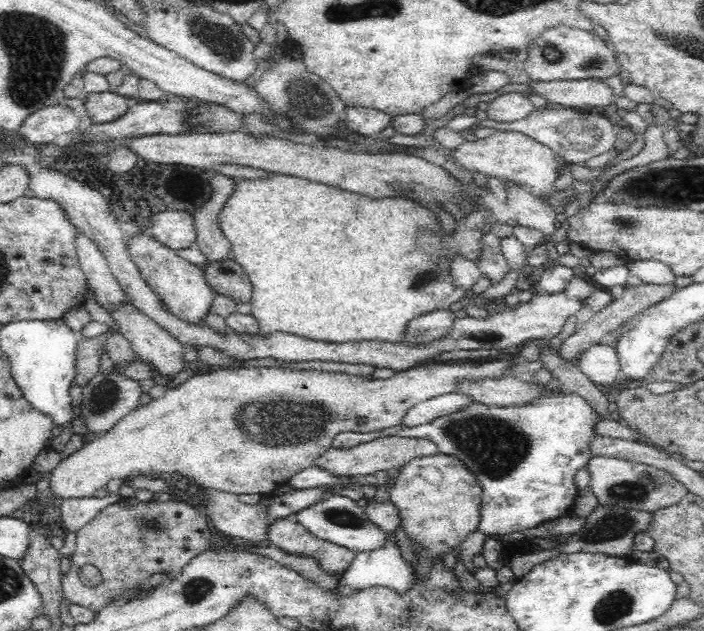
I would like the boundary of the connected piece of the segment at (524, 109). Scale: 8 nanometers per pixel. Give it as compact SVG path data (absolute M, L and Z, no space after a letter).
M506 93L488 102L484 114L494 122L512 122L528 116L534 110L525 94Z

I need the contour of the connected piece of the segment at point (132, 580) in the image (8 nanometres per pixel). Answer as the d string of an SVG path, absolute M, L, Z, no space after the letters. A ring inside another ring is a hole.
M136 495L121 498L116 504L106 506L100 513L76 533L76 547L70 557L70 568L60 577L63 596L72 605L80 605L92 612L100 612L112 603L133 603L137 598L142 582L150 576L164 574L168 580L176 580L182 574L182 567L200 553L208 545L210 533L207 529L206 514L190 506L189 502L172 496L166 502L153 500L138 500ZM82 566L94 566L100 570L100 583L87 587L81 584L78 570Z

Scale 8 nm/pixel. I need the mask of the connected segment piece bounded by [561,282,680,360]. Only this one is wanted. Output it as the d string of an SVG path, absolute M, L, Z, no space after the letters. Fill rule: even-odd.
M670 282L670 284L644 284L624 291L620 298L614 299L608 306L598 311L589 321L585 322L581 329L578 329L573 335L563 341L561 355L570 360L575 360L580 352L586 350L589 346L596 345L599 341L603 341L608 332L618 328L624 320L633 318L652 304L663 303L679 290L674 282Z

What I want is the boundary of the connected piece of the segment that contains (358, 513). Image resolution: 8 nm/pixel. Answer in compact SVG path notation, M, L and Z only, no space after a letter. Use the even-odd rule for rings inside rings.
M330 495L315 504L296 512L291 518L302 525L306 532L322 540L349 548L353 551L374 550L384 542L384 533L374 529L366 519L363 510L356 505L356 500L348 496Z

